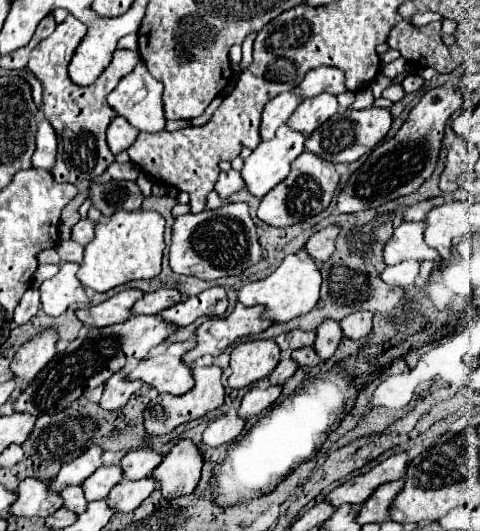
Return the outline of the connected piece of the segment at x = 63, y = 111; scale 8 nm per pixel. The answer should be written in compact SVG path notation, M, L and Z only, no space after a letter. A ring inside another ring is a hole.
M67 16L65 22L57 24L55 32L49 38L45 38L31 52L31 58L27 64L27 68L43 84L43 112L45 112L45 118L55 128L57 140L59 140L61 158L57 158L53 176L59 182L71 182L71 184L77 184L81 180L99 178L107 170L107 166L115 160L115 156L111 154L111 150L107 146L105 130L107 130L109 122L117 116L117 112L109 106L107 96L119 84L119 80L135 68L135 64L139 60L137 52L117 48L113 52L111 64L103 70L99 80L95 80L87 88L81 88L69 80L67 66L69 66L69 60L71 60L75 48L85 38L85 34L87 34L87 26L81 20L77 20L75 16Z

